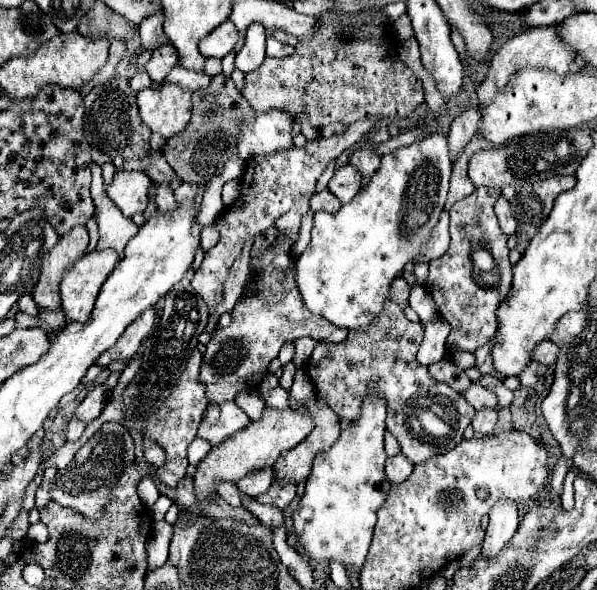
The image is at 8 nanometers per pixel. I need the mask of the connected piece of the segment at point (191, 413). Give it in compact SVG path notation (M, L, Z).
M198 350L192 352L190 360L188 360L188 366L186 366L186 372L182 374L182 378L178 380L174 392L170 394L170 398L160 406L158 414L156 416L150 416L146 426L144 426L144 436L146 438L152 438L156 440L164 450L166 450L166 464L162 468L156 468L156 474L158 478L170 486L170 488L176 488L178 482L184 478L186 474L186 468L188 468L188 458L186 458L186 450L190 446L190 442L196 438L196 430L200 426L200 420L202 420L202 414L208 406L208 400L206 400L206 390L204 386L200 384L198 380L198 372L200 372L200 362L202 362L202 354Z

